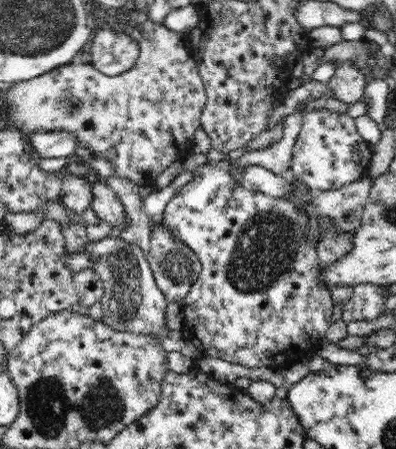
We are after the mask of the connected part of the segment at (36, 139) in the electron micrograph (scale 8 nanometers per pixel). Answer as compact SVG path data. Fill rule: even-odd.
M65 131L36 132L30 140L39 158L70 157L79 148L75 136Z

